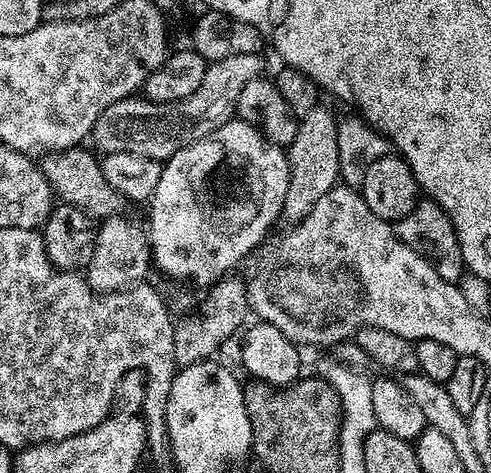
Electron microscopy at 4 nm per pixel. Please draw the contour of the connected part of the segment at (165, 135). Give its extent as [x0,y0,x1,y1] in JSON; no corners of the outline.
[90,53,265,163]

